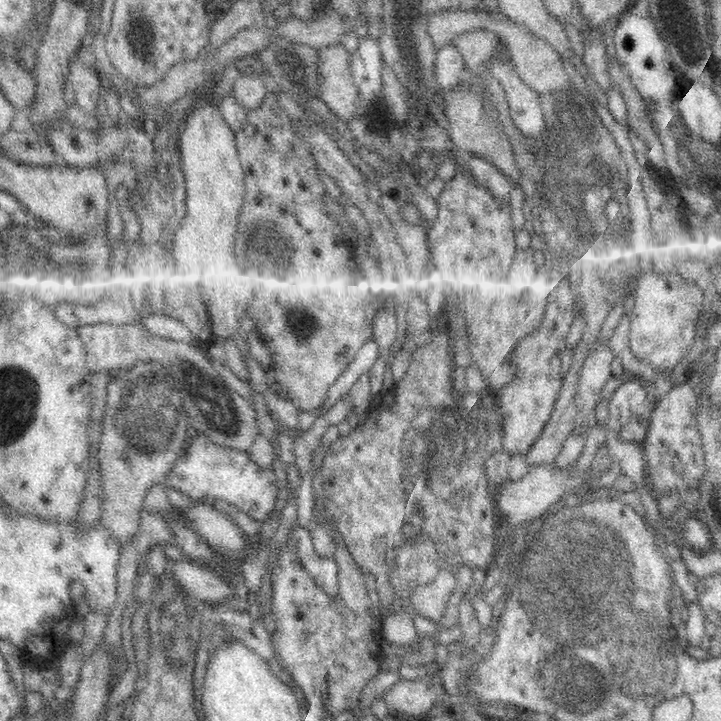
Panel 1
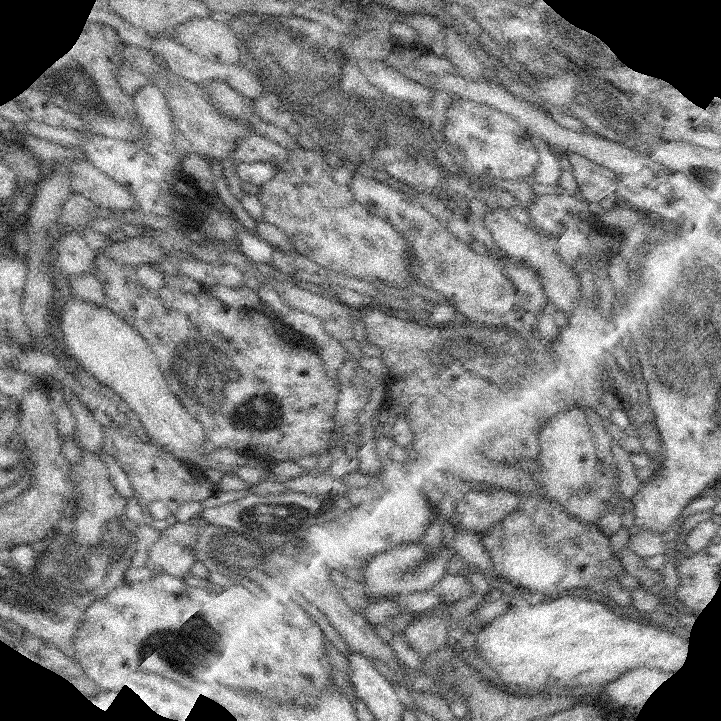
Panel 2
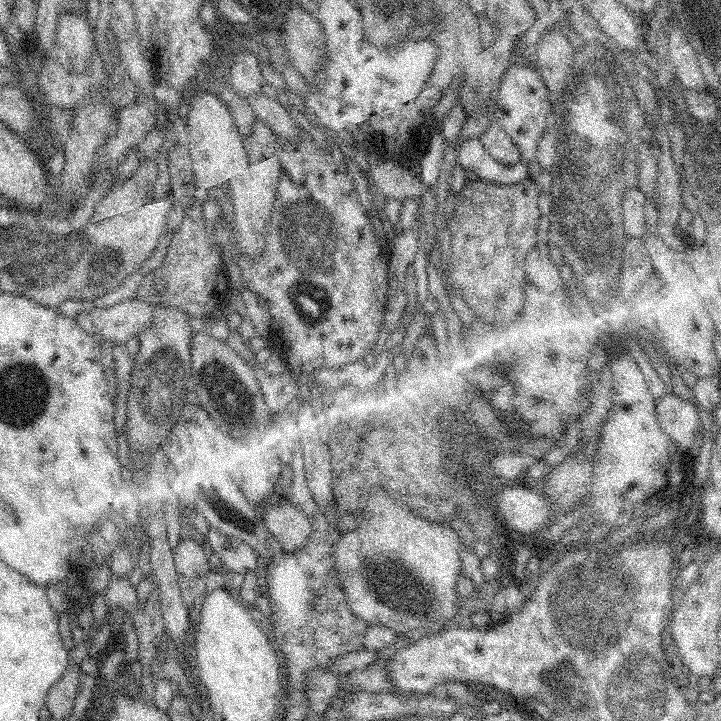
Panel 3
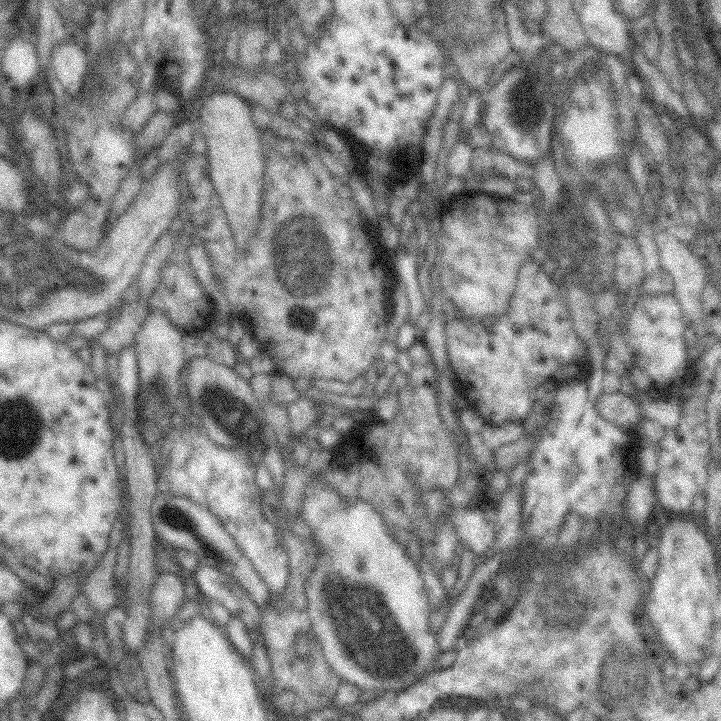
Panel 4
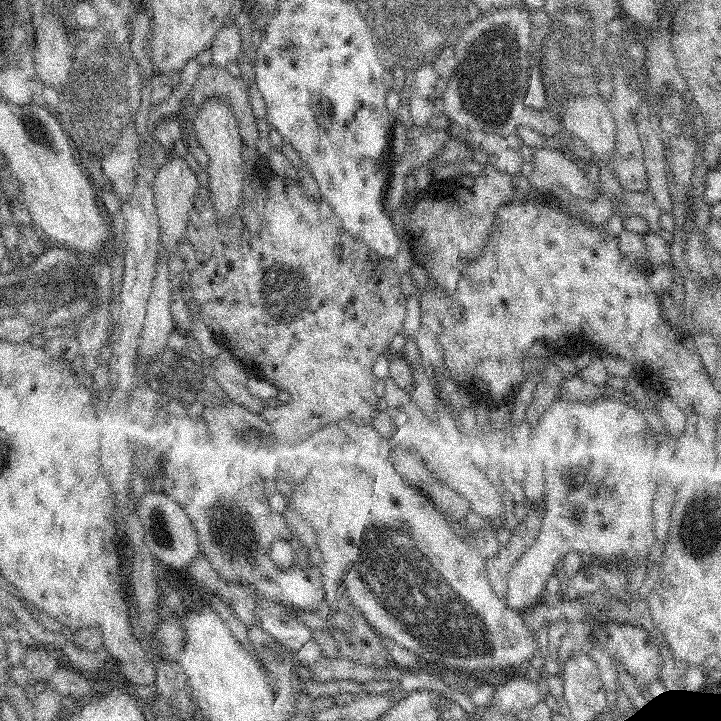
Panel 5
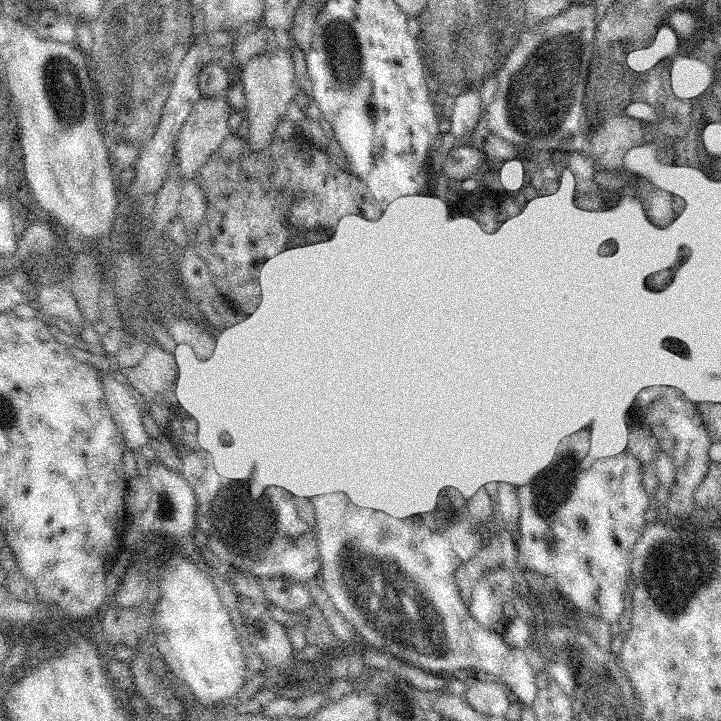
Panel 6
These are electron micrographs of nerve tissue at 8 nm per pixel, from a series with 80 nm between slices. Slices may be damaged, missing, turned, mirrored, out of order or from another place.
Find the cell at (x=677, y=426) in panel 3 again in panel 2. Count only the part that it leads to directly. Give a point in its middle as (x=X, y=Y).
(x=562, y=215)

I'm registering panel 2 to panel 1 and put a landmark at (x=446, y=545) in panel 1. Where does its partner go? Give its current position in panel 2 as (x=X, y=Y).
(x=577, y=415)

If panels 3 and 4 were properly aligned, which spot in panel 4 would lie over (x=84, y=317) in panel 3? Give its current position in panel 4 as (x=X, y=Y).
(x=77, y=339)

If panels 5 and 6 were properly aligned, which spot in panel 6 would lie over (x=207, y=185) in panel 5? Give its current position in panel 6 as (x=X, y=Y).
(x=235, y=138)

